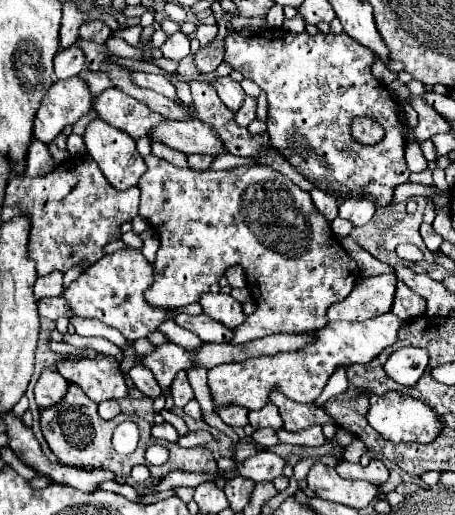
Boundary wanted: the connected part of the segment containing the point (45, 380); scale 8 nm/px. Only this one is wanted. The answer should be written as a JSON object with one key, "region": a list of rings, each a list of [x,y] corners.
{"region":[[[44,370],[34,386],[36,404],[40,408],[54,406],[58,404],[58,400],[66,396],[66,390],[68,390],[68,382],[56,370]]]}

